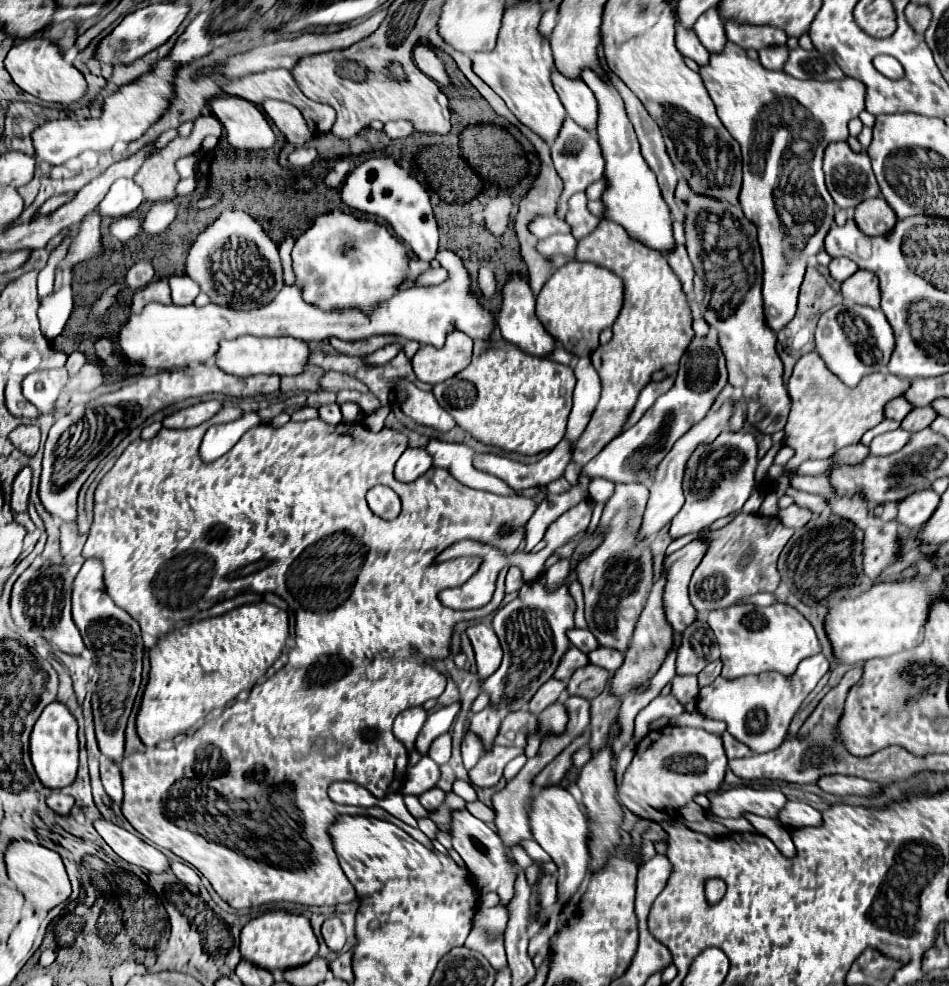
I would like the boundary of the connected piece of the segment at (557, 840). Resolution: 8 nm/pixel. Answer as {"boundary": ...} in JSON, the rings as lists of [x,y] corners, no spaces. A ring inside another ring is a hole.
{"boundary":[[[546,787],[538,791],[532,799],[532,811],[530,811],[530,829],[534,839],[540,843],[540,847],[552,857],[552,861],[558,865],[556,879],[558,879],[558,911],[568,905],[582,889],[582,883],[588,875],[590,867],[590,823],[582,807],[576,803],[576,799],[562,789]]]}

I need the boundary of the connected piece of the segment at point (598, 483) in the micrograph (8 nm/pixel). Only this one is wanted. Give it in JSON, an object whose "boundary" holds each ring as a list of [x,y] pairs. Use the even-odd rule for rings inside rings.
{"boundary":[[[592,479],[588,483],[588,491],[592,493],[594,499],[610,499],[614,491],[614,483],[608,479]]]}

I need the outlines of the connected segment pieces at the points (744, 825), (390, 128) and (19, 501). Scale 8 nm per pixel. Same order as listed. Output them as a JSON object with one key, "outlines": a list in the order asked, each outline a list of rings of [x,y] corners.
{"outlines":[[[[704,809],[704,813],[708,819],[721,823],[732,832],[752,833],[756,831],[756,829],[752,827],[752,823],[750,823],[748,819],[744,819],[744,817],[740,817],[737,819],[723,819],[719,817],[714,817],[709,809]]],[[[402,119],[402,121],[388,121],[386,127],[384,127],[384,131],[386,131],[388,137],[392,137],[392,139],[410,137],[410,135],[416,133],[416,129],[412,127],[412,123],[408,123],[406,119]]],[[[24,465],[20,469],[20,473],[14,479],[14,487],[12,487],[12,509],[14,511],[26,511],[28,507],[28,495],[30,495],[30,483],[32,483],[32,469],[28,465]]]]}

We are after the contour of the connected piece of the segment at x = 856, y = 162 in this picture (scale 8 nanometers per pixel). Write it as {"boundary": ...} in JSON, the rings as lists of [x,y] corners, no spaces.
{"boundary":[[[830,143],[824,151],[824,175],[826,175],[826,187],[830,195],[834,197],[836,205],[842,209],[854,209],[860,205],[864,199],[876,197],[878,193],[878,183],[868,159],[866,151],[854,153],[848,143]]]}

